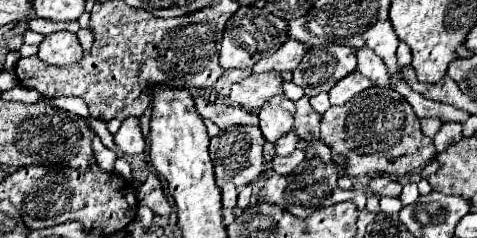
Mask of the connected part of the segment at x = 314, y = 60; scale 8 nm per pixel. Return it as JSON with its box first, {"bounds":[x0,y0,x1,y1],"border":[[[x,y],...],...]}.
{"bounds":[292,46,356,98],"border":[[[314,46],[294,70],[292,82],[304,88],[308,98],[328,92],[338,80],[356,70],[356,56],[348,46]]]}

